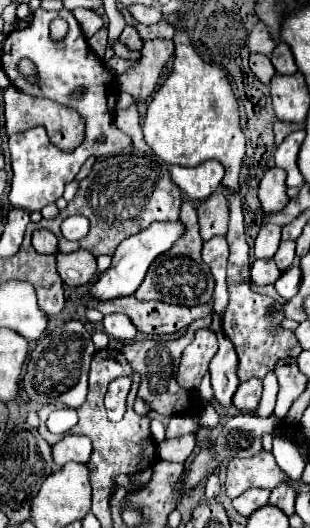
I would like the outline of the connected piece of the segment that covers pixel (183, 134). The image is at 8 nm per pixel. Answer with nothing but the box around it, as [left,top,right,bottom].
[142,29,246,191]

